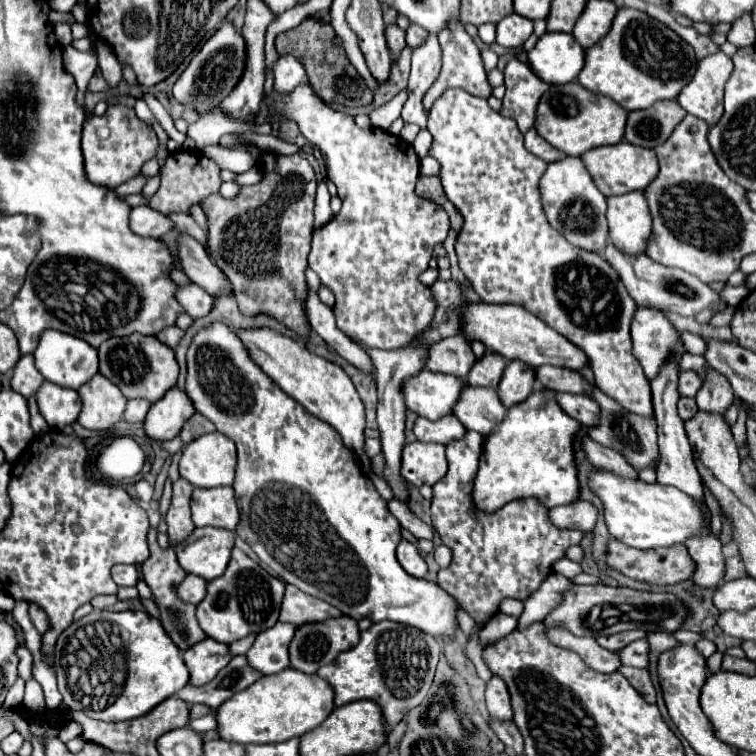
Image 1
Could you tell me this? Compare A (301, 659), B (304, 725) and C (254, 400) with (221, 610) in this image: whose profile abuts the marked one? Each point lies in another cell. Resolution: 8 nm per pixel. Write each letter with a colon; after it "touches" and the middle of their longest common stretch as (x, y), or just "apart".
A: apart
B: apart
C: touches (271, 571)

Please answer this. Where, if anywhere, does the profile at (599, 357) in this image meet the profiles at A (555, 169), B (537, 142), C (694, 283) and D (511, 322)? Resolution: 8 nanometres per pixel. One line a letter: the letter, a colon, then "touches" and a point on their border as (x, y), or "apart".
A: touches (552, 226)
B: touches (531, 153)
C: touches (621, 279)
D: touches (546, 323)

